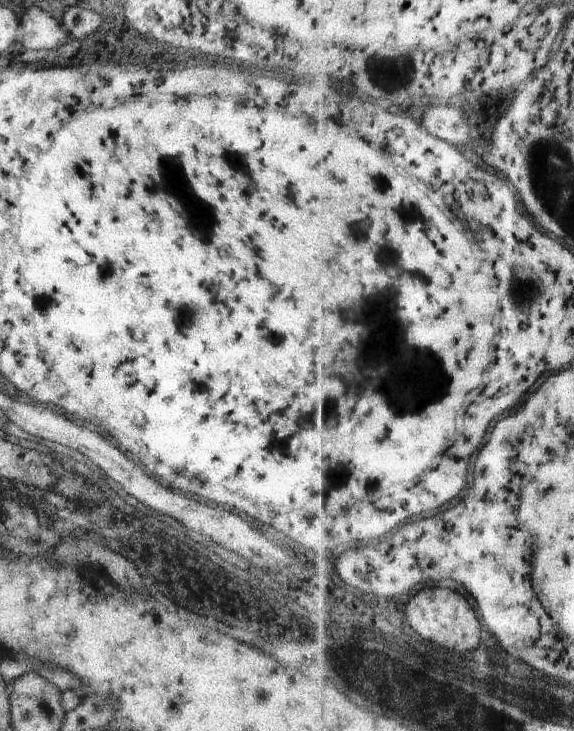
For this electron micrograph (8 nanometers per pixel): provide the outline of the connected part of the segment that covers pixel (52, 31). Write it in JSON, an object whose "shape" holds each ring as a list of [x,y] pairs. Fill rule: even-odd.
{"shape":[[[27,4],[19,26],[17,30],[22,38],[18,40],[22,40],[24,48],[30,50],[52,50],[68,40],[68,34],[56,24],[56,20],[38,6],[30,8]]]}

